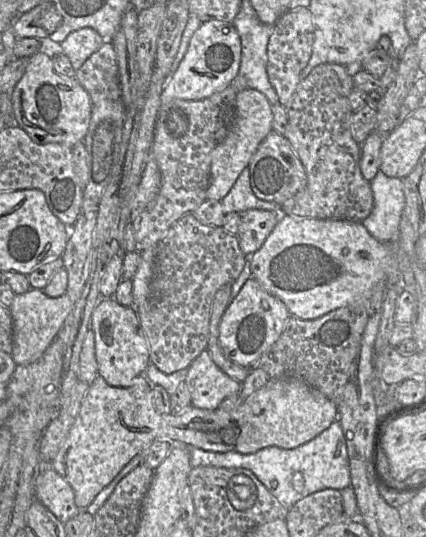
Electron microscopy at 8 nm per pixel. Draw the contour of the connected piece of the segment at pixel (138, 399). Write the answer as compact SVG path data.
M100 375L90 384L73 426L49 464L72 487L75 503L80 510L85 510L121 469L156 439L167 439L177 444L212 452L235 451L251 454L270 446L283 449L296 448L314 439L338 418L337 405L298 378L269 379L262 388L251 393L238 408L230 412L218 408L207 410L190 406L179 414L162 414L154 406L153 386L144 375L134 378L130 387L110 386Z

